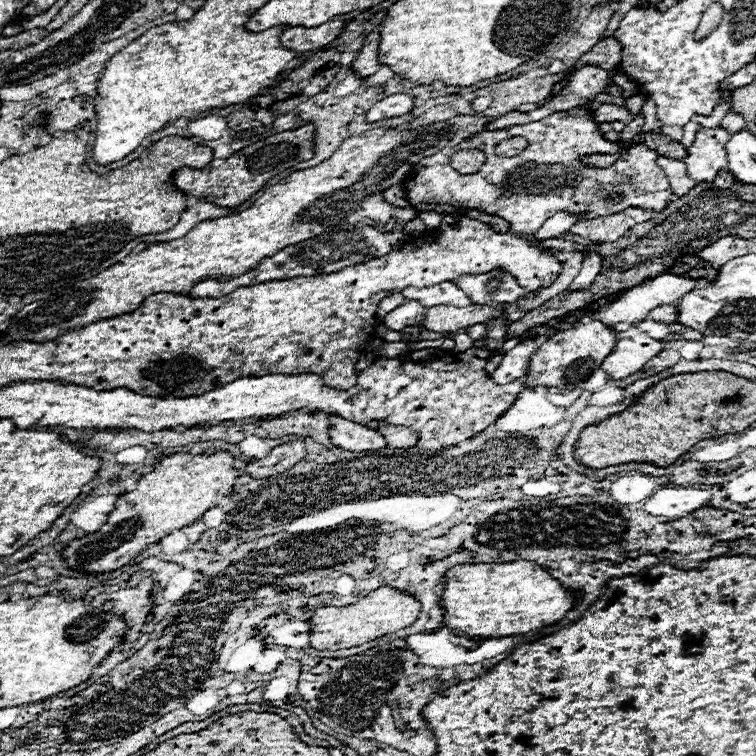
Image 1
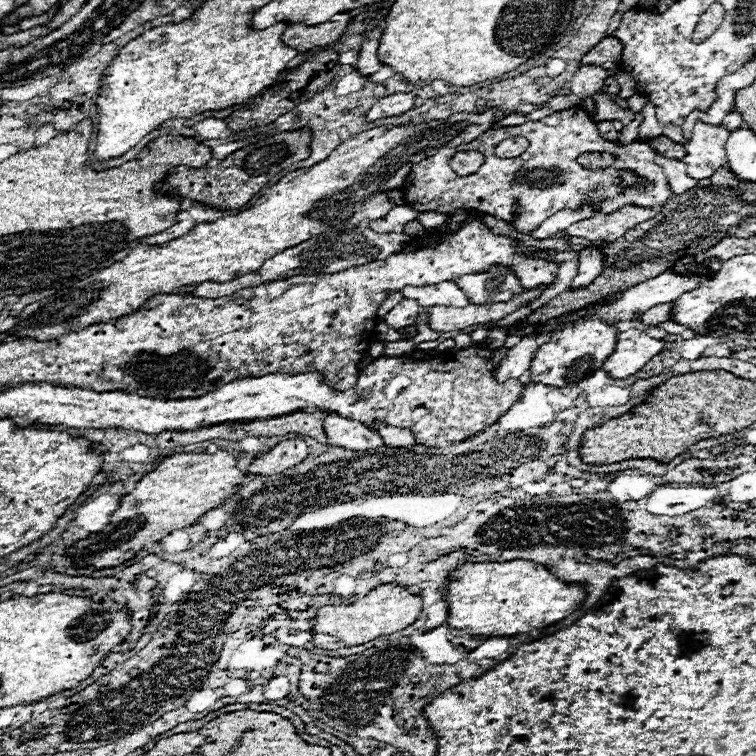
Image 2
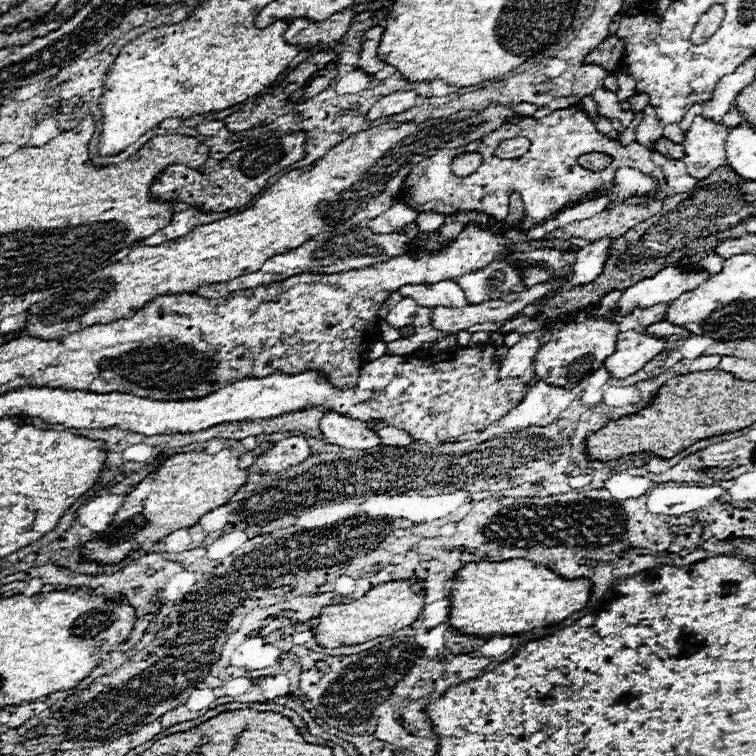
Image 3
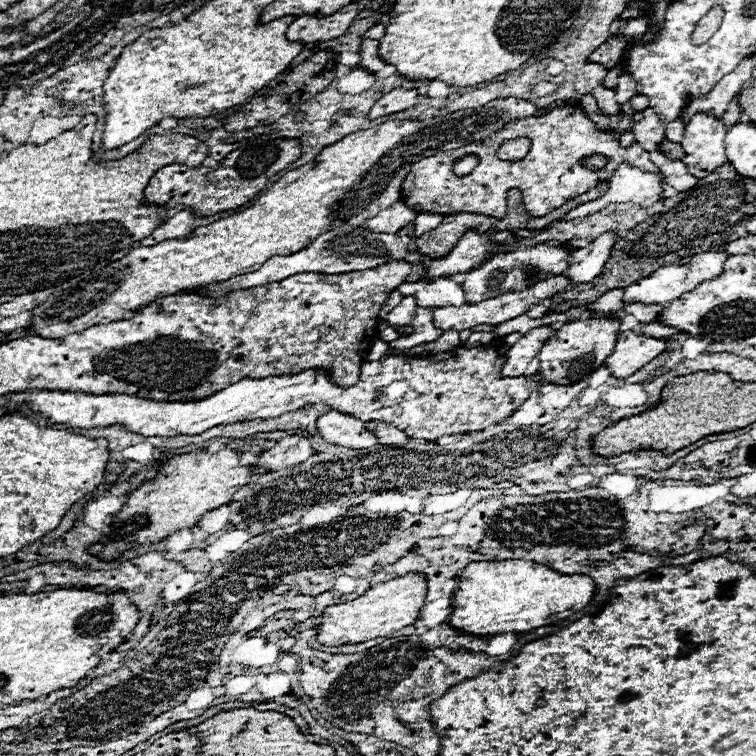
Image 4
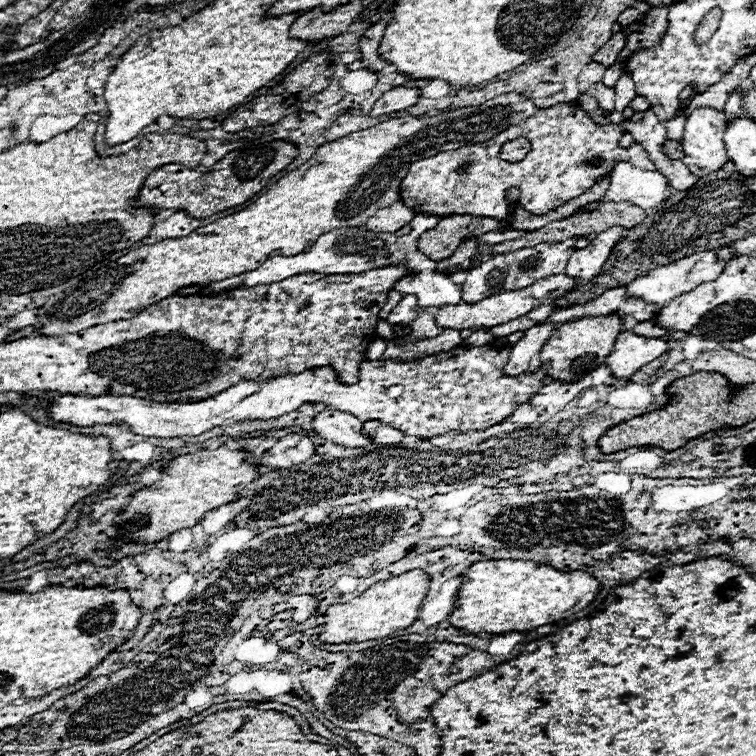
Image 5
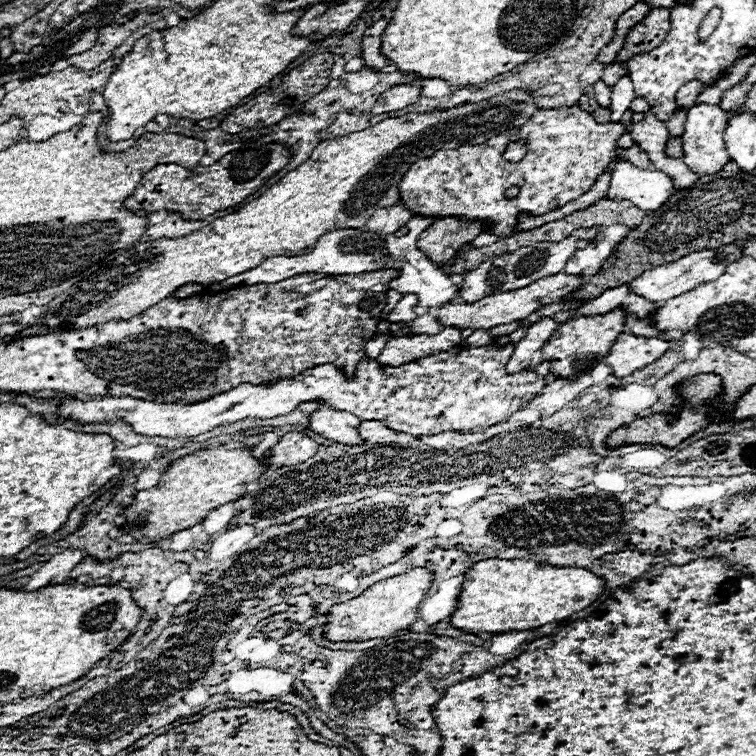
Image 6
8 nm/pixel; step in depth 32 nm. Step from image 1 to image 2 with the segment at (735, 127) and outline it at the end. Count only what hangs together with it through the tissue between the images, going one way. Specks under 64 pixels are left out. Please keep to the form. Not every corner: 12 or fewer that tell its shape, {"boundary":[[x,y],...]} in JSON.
{"boundary":[[728,112],[722,126],[734,132],[744,126],[738,112]]}

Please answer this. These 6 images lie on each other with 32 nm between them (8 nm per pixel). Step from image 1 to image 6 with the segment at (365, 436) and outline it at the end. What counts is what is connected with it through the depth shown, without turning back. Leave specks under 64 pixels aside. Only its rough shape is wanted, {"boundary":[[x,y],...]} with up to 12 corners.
{"boundary":[[322,406],[310,416],[316,434],[348,446],[366,444],[356,416]]}

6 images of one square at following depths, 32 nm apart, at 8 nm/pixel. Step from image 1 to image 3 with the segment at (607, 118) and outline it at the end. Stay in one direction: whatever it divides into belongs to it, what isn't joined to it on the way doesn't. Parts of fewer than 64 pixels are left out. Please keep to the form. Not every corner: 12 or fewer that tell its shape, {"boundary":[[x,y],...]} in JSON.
{"boundary":[[596,90],[598,116],[618,118],[626,128],[634,114],[620,108],[614,92]]}

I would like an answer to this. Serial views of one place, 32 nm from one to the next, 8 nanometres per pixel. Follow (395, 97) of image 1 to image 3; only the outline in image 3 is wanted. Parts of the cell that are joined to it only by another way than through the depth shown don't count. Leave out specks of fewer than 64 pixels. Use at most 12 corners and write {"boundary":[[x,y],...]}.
{"boundary":[[416,92],[382,96],[366,114],[378,120],[416,106]]}

